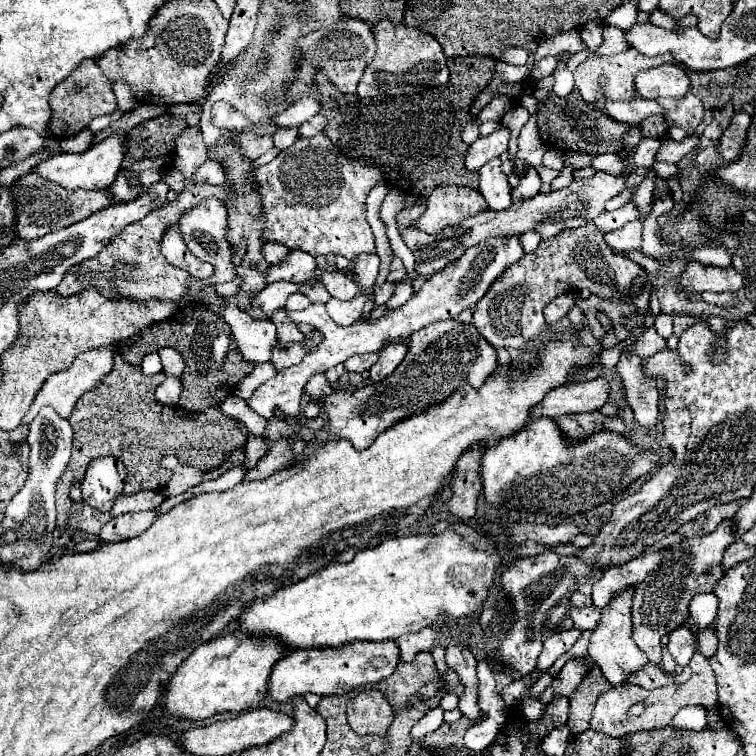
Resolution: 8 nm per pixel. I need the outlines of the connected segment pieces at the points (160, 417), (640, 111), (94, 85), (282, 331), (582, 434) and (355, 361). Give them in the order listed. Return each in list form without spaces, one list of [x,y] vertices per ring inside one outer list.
[[[117,353],[117,361],[109,373],[109,377],[105,377],[105,381],[101,381],[101,385],[89,393],[85,393],[85,397],[81,397],[69,417],[69,423],[75,431],[73,435],[73,451],[71,451],[71,461],[65,469],[65,473],[61,475],[61,479],[57,481],[57,527],[65,529],[69,527],[69,513],[75,509],[73,507],[73,499],[71,499],[71,487],[77,483],[81,485],[83,477],[85,477],[85,469],[89,465],[91,459],[101,457],[101,455],[113,455],[119,457],[129,471],[127,481],[125,481],[125,493],[137,493],[143,489],[153,489],[153,491],[163,491],[171,479],[171,469],[163,469],[159,465],[159,459],[163,455],[177,455],[181,465],[193,465],[201,471],[209,471],[221,465],[225,453],[229,453],[231,449],[235,449],[237,445],[243,445],[247,441],[247,433],[241,431],[237,427],[237,419],[225,415],[219,407],[207,409],[203,413],[187,413],[181,407],[169,407],[163,405],[155,399],[155,387],[163,381],[165,373],[161,371],[159,375],[147,377],[143,375],[141,367],[129,365],[119,353]]]
[[[637,97],[635,101],[603,101],[603,99],[599,99],[599,101],[605,105],[607,115],[611,115],[613,119],[623,121],[623,123],[627,123],[627,125],[637,125],[641,119],[645,119],[645,117],[649,117],[649,115],[663,113],[663,109],[659,107],[657,101],[647,101],[647,99],[641,99],[641,97]]]
[[[83,61],[65,81],[61,81],[53,89],[53,93],[49,97],[49,105],[53,109],[53,125],[49,129],[49,135],[57,137],[57,139],[65,139],[65,137],[79,133],[81,129],[85,129],[89,125],[89,121],[93,117],[113,113],[117,107],[111,83],[101,73],[101,69],[97,67],[95,61]]]
[[[284,307],[281,311],[277,311],[273,317],[271,317],[271,321],[275,323],[275,327],[277,327],[277,339],[281,341],[281,345],[291,345],[291,343],[309,343],[309,339],[303,335],[303,333],[299,333],[297,331],[297,327],[295,327],[295,323],[287,317],[287,309]]]
[[[599,411],[561,415],[561,417],[555,417],[555,421],[561,427],[561,433],[567,441],[585,441],[593,433],[607,429],[605,427],[605,415],[601,415]]]
[[[367,353],[367,355],[353,355],[345,361],[345,369],[347,371],[357,371],[357,373],[363,373],[367,371],[373,363],[377,361],[377,353]]]

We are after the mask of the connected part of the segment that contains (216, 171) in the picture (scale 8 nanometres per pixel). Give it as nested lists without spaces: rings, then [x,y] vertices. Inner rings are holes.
[[[207,161],[201,165],[201,171],[195,175],[197,183],[209,183],[209,185],[221,185],[225,183],[225,167],[219,161]]]

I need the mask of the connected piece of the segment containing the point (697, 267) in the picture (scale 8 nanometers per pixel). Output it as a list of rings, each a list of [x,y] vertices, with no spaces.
[[[689,261],[685,271],[681,273],[681,287],[687,293],[723,293],[723,291],[739,291],[743,287],[743,277],[733,267],[705,267],[697,261]]]

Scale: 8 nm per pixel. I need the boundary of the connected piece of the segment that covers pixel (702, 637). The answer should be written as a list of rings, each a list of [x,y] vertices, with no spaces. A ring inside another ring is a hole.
[[[707,627],[699,633],[697,637],[697,643],[699,643],[699,651],[705,653],[707,657],[713,657],[717,653],[717,635],[715,635],[715,629]]]

